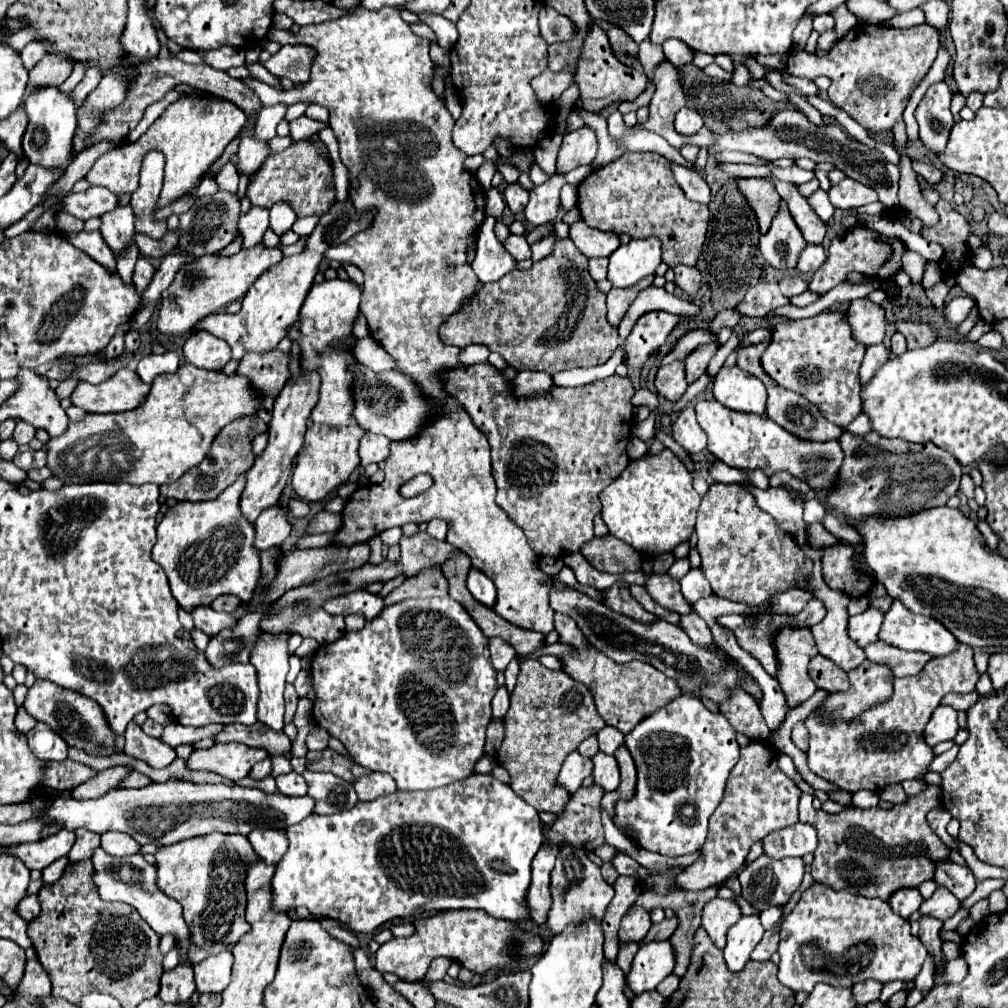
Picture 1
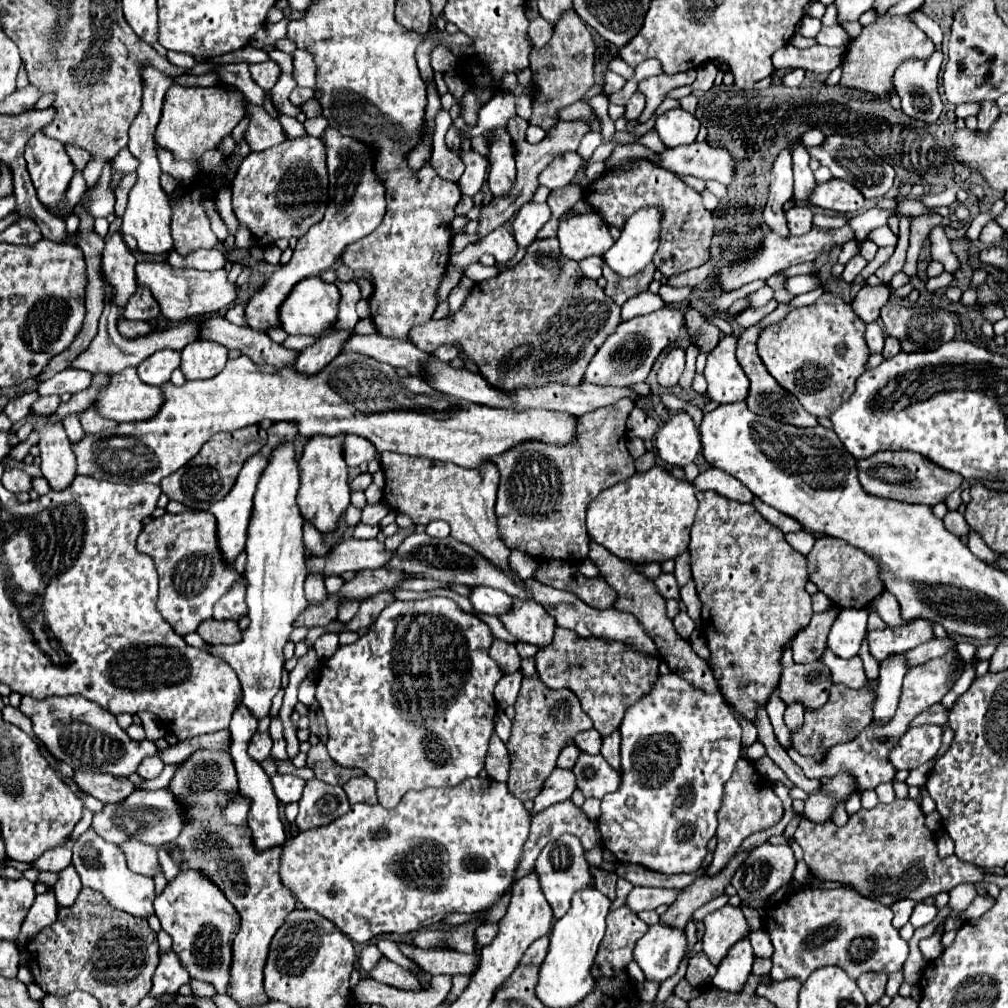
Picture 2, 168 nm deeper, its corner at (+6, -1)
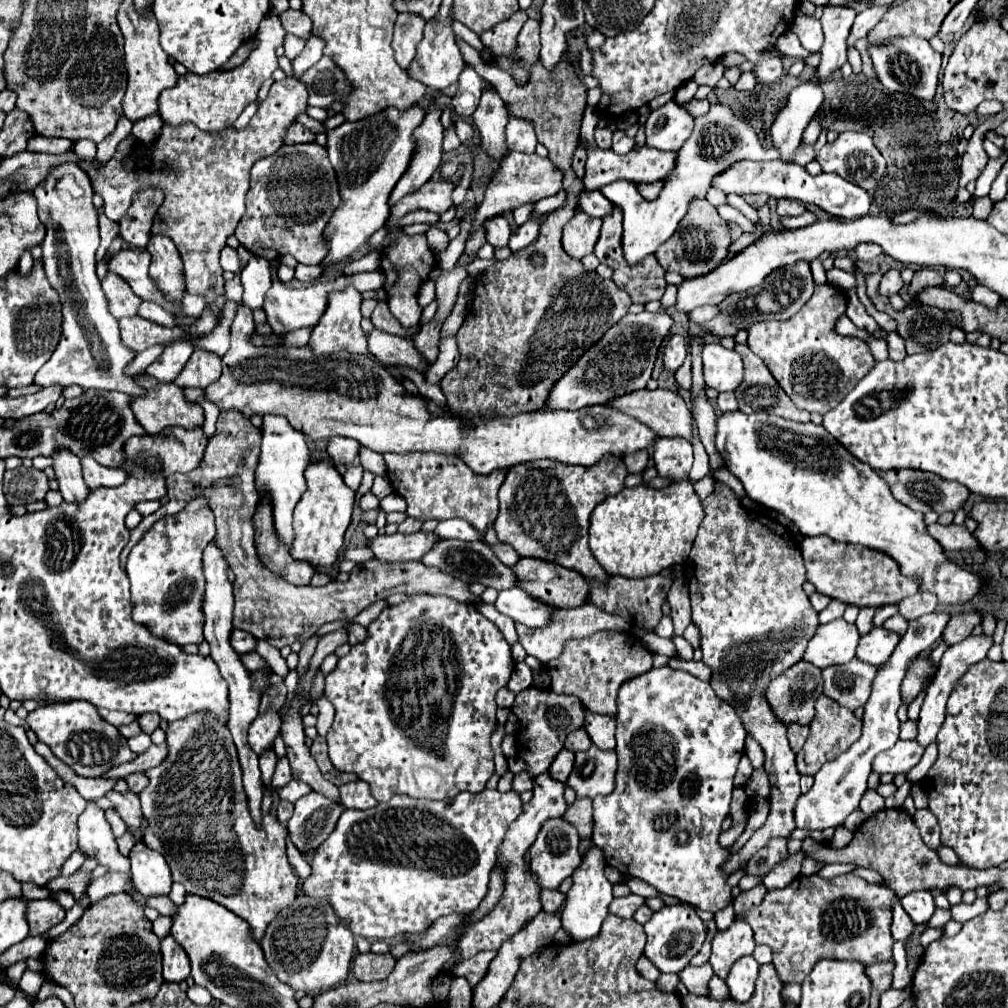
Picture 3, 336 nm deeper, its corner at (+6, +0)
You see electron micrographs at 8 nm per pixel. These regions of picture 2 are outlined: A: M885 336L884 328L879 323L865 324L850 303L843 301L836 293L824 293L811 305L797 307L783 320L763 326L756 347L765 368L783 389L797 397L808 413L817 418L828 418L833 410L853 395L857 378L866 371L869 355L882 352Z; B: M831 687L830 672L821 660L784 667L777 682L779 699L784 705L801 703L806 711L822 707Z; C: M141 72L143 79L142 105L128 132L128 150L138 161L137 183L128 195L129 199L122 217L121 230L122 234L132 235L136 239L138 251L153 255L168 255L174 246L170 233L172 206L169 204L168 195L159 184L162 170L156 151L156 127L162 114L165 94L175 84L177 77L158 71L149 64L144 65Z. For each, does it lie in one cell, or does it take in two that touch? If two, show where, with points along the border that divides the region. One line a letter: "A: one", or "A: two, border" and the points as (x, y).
A: two, border (866, 324), (864, 341), (870, 353)
B: one
C: one

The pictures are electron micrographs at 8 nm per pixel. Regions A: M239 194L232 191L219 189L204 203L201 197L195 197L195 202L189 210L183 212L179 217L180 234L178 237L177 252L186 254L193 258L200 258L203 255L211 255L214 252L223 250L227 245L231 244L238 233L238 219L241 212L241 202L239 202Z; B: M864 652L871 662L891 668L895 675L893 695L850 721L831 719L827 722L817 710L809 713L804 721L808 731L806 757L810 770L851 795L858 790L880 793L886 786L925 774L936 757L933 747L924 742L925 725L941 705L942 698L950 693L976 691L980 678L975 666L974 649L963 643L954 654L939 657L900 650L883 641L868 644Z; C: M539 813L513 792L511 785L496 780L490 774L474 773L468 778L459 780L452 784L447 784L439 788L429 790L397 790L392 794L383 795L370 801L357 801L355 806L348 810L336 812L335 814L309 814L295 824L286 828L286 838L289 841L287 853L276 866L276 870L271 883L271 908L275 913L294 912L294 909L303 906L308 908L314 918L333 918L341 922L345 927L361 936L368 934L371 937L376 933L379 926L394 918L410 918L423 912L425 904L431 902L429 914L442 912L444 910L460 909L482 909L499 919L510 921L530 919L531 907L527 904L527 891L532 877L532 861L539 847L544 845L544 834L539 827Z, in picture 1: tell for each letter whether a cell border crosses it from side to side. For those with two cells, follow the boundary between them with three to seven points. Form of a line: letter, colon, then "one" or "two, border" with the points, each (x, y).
A: one
B: two, border (932, 657), (916, 673), (895, 677)
C: one

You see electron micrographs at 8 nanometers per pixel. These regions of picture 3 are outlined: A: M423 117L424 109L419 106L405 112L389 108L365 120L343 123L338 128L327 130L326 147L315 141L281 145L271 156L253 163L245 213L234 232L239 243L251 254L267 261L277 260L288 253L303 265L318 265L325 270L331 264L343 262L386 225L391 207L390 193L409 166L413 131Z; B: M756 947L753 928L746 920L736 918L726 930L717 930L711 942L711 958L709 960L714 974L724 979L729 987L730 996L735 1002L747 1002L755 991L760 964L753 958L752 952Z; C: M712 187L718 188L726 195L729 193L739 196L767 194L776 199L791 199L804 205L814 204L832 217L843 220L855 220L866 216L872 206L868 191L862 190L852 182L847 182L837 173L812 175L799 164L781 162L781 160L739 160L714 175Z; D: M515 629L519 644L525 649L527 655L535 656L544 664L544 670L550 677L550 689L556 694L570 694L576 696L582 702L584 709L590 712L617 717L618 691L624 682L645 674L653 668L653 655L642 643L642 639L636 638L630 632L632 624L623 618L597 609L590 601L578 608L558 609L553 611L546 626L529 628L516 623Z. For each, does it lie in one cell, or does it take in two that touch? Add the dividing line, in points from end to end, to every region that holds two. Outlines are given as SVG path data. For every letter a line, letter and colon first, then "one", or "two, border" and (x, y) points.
A: two, border (326, 147), (340, 200), (322, 231), (320, 242), (325, 246), (325, 254), (318, 264)
B: two, border (751, 955), (742, 955), (728, 969), (724, 978)
C: one
D: two, border (629, 633), (602, 629), (581, 638), (570, 638), (564, 644), (558, 656), (544, 664)

